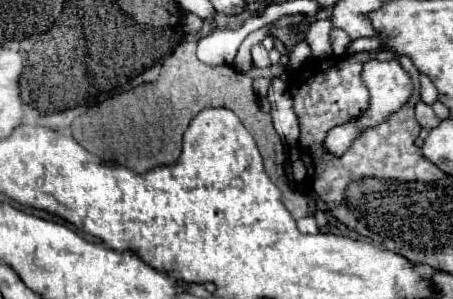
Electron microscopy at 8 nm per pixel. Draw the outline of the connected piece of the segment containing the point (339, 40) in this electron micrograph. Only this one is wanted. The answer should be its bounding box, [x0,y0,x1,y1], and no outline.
[331,28,351,56]

